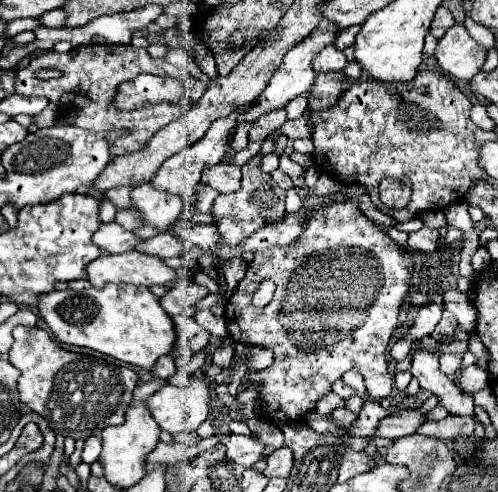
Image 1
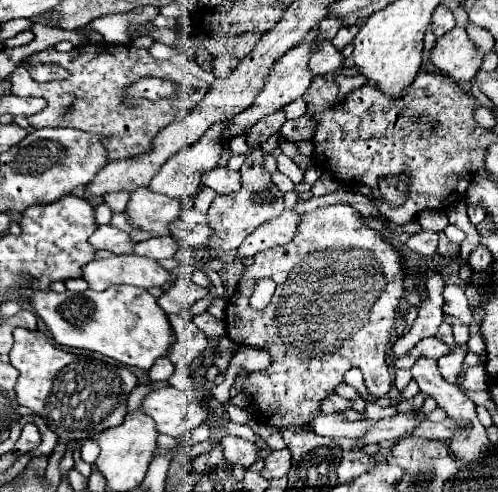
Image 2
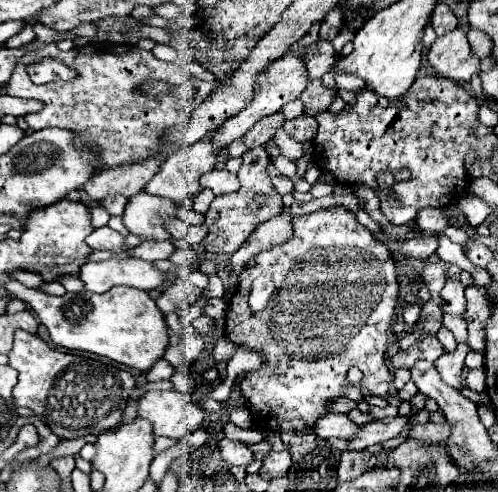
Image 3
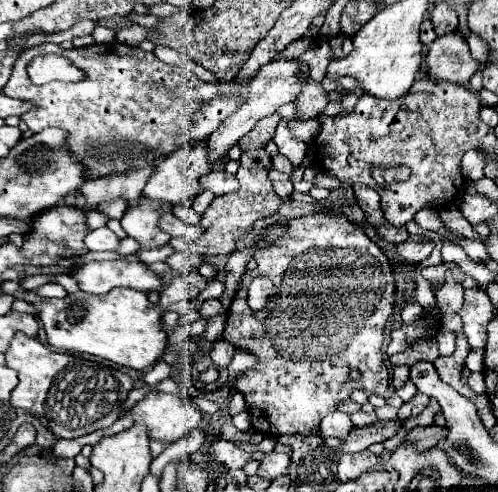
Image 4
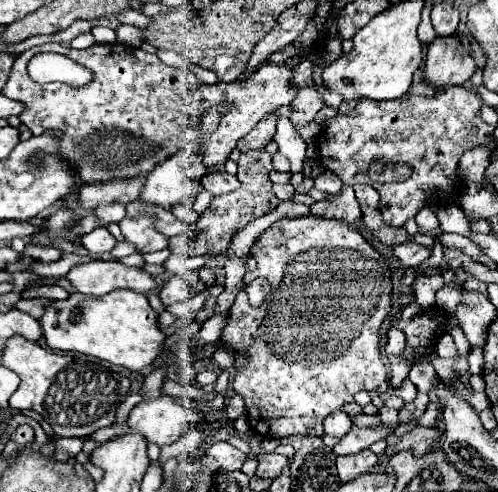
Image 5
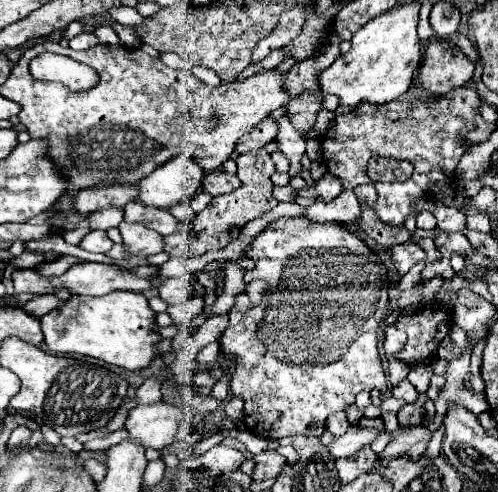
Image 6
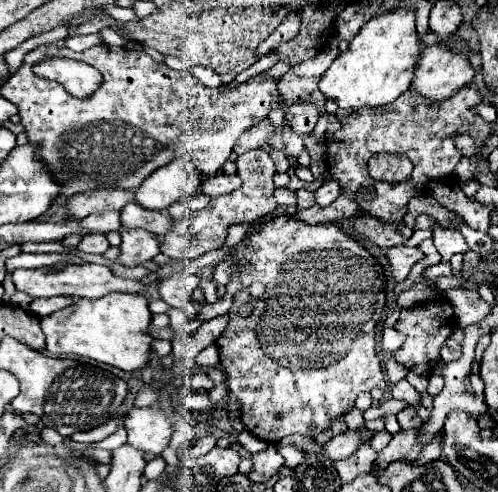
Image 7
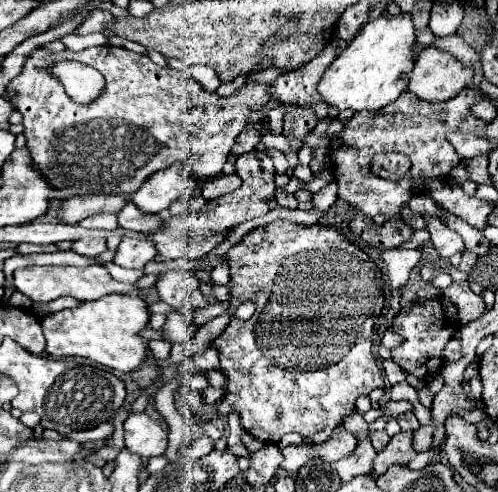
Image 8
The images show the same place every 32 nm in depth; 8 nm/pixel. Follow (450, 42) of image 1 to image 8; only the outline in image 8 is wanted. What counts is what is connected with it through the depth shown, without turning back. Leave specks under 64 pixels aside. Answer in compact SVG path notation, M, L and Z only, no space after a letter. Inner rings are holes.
M426 46L418 54L408 78L408 90L418 98L428 102L444 102L454 98L472 82L474 70L452 54L442 52L436 46Z

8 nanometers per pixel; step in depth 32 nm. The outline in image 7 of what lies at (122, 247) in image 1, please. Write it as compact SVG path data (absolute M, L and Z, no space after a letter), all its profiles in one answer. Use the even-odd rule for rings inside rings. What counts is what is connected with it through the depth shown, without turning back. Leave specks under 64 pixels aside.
M94 232L94 234L84 236L76 248L78 248L78 250L82 250L82 252L94 250L94 254L104 254L104 252L110 248L110 242L108 242L108 238L106 238L104 234Z

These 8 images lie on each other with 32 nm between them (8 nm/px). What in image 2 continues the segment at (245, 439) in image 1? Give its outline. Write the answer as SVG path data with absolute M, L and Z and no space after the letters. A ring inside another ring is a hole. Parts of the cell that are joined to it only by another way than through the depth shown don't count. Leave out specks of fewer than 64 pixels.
M224 436L220 440L224 446L224 458L232 464L240 464L244 468L250 468L258 458L260 458L260 448L258 444L240 438L240 436Z

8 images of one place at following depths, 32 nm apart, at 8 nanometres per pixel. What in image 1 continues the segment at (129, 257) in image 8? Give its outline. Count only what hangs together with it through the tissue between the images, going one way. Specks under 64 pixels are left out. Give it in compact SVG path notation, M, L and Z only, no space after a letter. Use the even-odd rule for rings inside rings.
M152 182L140 184L132 190L132 208L140 210L146 224L160 230L168 230L168 226L180 218L180 212L188 202L190 198L158 192L158 188L152 188Z

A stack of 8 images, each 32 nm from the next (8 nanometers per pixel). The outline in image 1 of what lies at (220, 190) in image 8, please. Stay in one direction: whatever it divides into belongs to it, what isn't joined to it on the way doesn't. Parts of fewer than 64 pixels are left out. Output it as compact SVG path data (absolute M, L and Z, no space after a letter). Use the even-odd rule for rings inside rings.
M226 160L202 172L202 184L212 186L220 194L230 194L240 188L240 166Z

